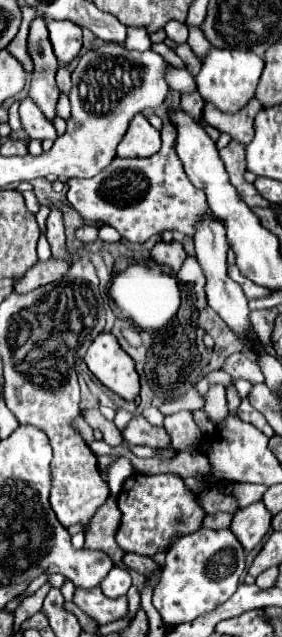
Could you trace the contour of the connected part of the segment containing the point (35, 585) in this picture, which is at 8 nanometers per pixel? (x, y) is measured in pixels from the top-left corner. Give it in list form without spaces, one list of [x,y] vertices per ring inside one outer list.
[[[42,574],[41,576],[37,577],[35,580],[33,580],[27,589],[20,594],[19,596],[16,597],[17,600],[22,601],[26,597],[32,595],[35,593],[43,584],[47,582],[48,579],[48,574]]]

